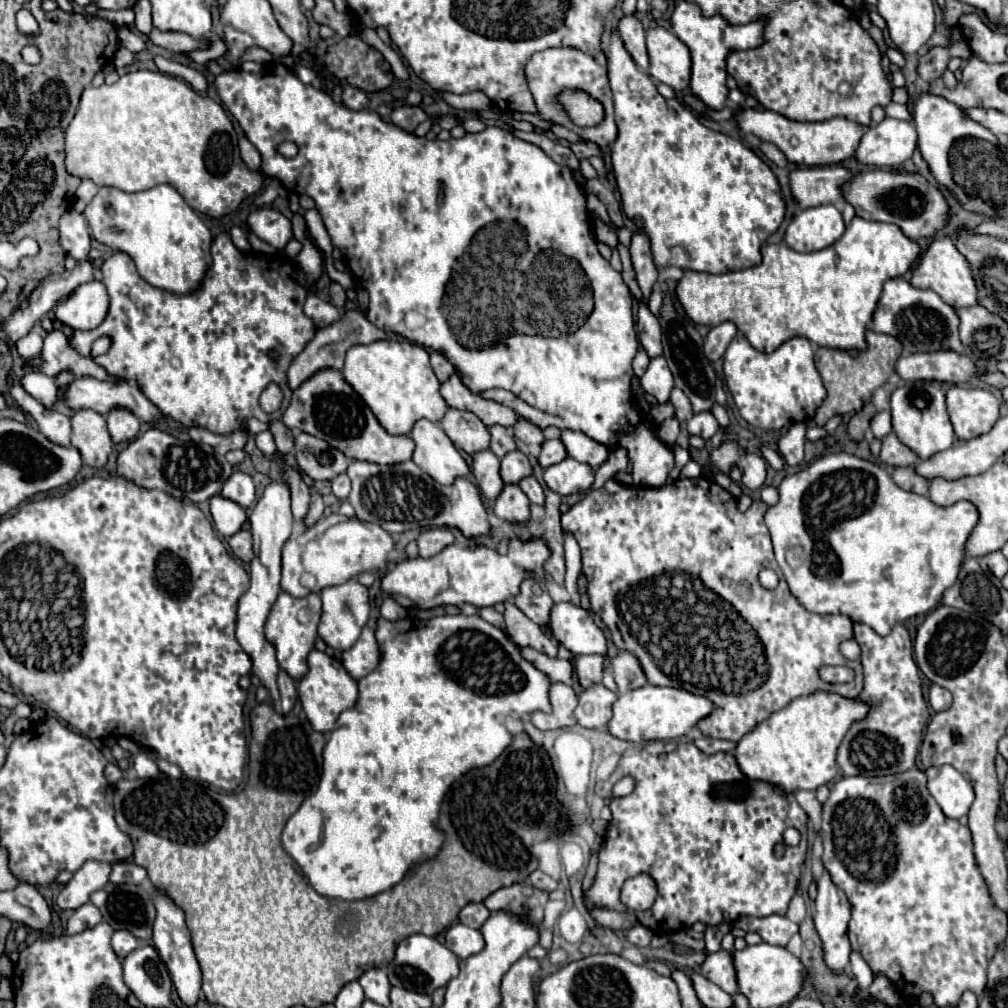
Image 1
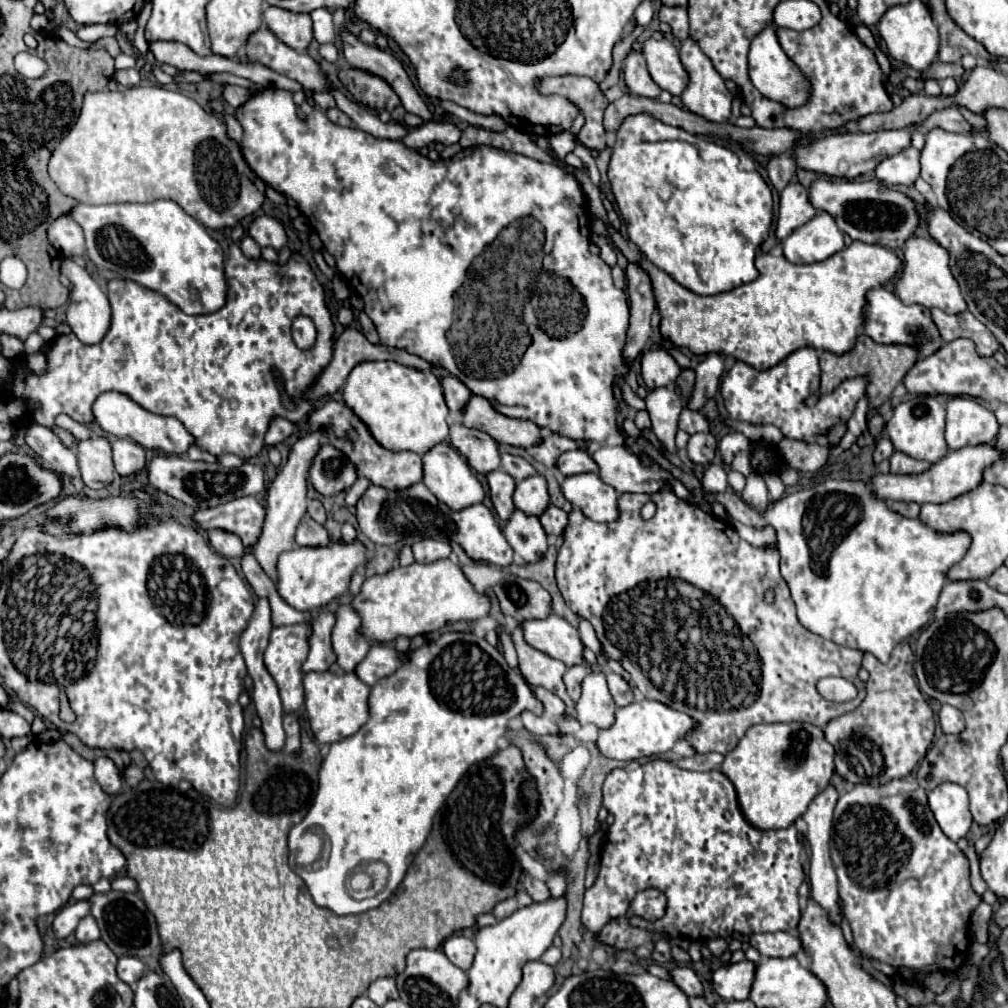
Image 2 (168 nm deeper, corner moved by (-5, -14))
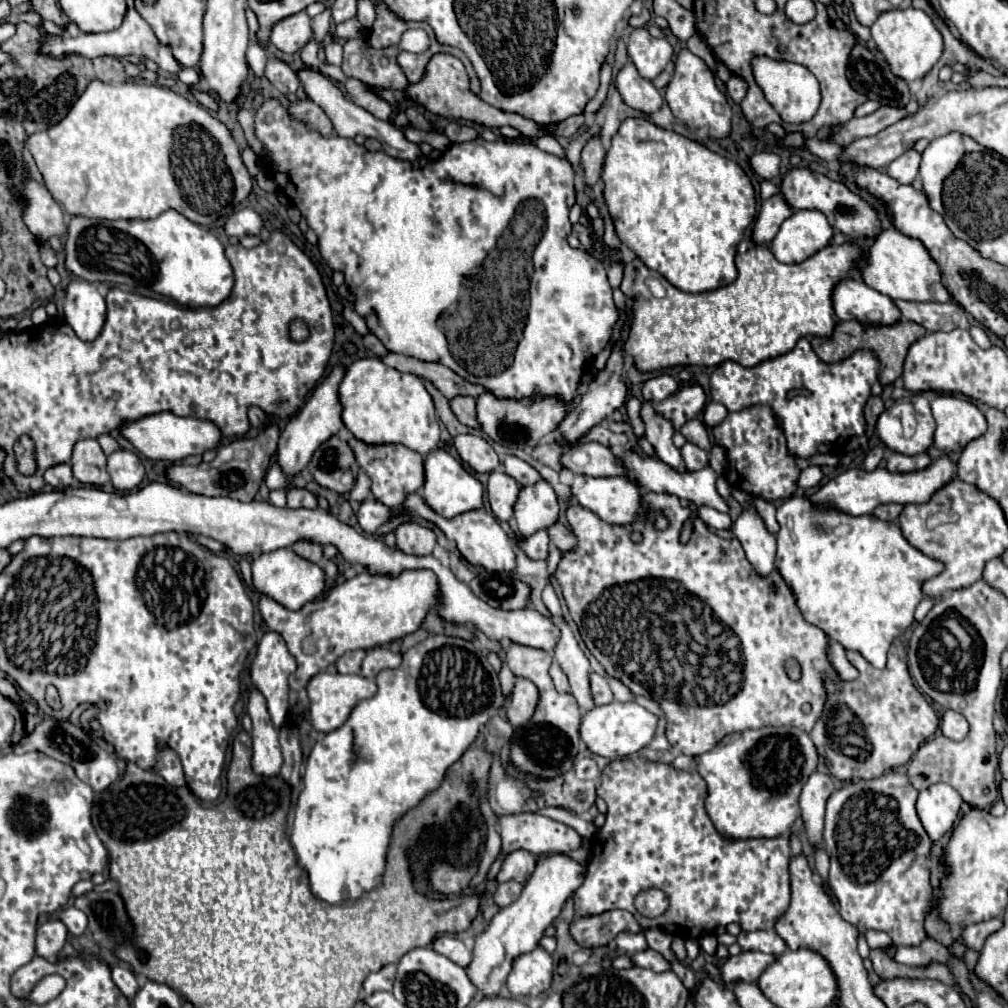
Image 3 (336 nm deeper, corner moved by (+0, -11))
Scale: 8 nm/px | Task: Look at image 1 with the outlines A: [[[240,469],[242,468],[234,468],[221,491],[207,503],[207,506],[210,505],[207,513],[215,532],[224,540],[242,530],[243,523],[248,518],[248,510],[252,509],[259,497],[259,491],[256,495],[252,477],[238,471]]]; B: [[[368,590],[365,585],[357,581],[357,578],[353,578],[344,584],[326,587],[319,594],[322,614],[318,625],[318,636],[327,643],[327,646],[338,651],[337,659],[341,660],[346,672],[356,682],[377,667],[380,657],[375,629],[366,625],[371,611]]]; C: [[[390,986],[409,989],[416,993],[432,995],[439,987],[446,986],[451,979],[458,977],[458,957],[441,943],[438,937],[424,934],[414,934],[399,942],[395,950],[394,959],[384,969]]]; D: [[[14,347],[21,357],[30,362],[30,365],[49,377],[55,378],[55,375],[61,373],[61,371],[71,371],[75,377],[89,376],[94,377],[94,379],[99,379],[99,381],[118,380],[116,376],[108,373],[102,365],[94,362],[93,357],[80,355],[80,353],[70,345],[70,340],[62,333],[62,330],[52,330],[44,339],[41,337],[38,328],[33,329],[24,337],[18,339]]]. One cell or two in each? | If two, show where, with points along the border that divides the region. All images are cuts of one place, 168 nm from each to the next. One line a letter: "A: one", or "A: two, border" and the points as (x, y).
A: two, border (220, 491), (233, 500), (247, 510)
B: two, border (366, 626), (360, 631), (359, 636), (354, 642), (339, 653)
C: one
D: two, border (44, 339), (39, 356), (28, 361)

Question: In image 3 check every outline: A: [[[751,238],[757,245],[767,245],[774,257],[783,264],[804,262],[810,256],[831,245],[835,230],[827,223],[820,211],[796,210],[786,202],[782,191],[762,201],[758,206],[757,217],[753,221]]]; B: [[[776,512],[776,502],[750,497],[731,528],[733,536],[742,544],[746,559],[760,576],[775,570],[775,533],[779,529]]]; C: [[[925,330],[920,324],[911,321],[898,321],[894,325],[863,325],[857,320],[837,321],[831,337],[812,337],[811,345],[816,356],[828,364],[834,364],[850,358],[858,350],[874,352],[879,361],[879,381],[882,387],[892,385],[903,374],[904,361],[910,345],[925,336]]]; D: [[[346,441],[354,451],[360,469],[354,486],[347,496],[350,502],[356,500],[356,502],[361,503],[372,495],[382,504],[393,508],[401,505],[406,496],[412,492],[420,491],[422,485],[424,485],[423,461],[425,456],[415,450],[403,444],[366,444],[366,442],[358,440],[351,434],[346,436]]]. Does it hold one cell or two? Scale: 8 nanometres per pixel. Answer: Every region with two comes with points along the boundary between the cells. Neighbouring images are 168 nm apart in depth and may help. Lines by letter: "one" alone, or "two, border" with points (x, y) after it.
A: two, border (795, 211), (779, 226), (768, 246)
B: two, border (755, 499), (754, 507), (757, 514), (763, 523), (774, 533)
C: one
D: two, border (360, 470), (370, 480), (371, 494)

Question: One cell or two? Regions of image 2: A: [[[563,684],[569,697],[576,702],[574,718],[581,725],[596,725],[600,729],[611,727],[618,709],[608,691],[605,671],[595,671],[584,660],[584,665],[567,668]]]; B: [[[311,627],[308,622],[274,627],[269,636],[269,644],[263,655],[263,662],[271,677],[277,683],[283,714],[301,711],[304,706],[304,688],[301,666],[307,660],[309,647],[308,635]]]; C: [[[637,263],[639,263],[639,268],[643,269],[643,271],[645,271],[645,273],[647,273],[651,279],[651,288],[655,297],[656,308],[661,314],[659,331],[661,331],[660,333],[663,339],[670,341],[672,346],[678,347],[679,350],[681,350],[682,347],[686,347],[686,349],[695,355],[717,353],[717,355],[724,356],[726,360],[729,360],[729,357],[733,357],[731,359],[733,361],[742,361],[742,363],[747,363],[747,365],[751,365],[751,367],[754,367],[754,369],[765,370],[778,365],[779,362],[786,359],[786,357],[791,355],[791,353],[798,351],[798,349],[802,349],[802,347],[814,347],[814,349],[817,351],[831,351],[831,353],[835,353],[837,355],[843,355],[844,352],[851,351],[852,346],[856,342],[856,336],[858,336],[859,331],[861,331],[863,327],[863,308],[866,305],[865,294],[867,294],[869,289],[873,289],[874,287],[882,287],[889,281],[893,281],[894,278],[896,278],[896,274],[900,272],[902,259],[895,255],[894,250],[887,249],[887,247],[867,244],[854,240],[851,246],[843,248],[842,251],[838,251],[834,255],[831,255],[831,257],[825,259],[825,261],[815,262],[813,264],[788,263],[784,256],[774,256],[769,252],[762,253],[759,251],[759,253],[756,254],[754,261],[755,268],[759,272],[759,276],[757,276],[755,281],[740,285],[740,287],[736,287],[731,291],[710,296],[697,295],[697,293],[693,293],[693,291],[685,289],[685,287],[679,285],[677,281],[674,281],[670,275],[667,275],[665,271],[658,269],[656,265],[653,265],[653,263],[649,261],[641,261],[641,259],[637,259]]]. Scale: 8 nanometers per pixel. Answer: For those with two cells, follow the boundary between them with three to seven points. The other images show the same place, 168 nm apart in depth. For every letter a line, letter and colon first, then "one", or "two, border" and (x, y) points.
A: two, border (583, 665), (588, 671), (579, 684), (579, 697), (576, 701)
B: one
C: one

